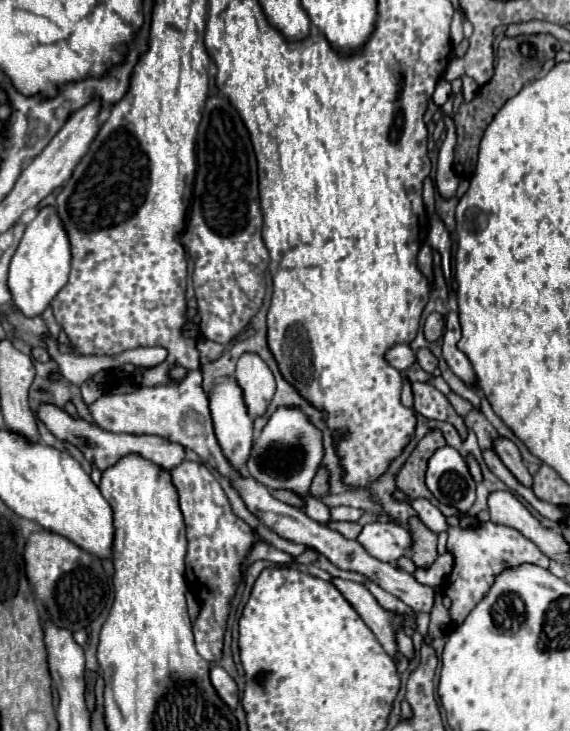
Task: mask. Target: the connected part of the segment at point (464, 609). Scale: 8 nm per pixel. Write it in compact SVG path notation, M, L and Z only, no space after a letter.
M478 522L468 528L450 528L448 530L448 544L446 550L454 556L454 568L446 578L444 584L444 594L448 596L450 590L450 618L458 626L464 622L464 618L470 614L470 610L486 596L490 590L490 584L494 584L496 576L506 570L514 568L518 564L536 564L540 568L548 568L550 560L528 540L524 538L518 530L500 526L494 522Z

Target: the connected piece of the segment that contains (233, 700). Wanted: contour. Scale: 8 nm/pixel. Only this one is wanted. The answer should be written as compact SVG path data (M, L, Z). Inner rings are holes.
M212 666L210 668L210 680L212 680L216 692L220 694L220 698L234 710L236 704L238 704L238 688L236 688L236 682L220 666Z

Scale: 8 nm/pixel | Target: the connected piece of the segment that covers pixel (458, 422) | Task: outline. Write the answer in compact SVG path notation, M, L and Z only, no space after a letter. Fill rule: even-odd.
M412 382L412 394L414 394L414 410L420 412L427 419L452 422L461 437L467 437L467 427L464 420L458 416L452 408L450 402L438 389L424 382ZM416 386L420 388L416 394Z

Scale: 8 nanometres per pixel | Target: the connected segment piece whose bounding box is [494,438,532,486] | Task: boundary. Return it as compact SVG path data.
M496 438L494 440L494 450L498 452L500 460L506 464L506 468L524 484L524 486L532 486L532 476L526 470L526 464L522 462L522 456L516 448L516 444L508 438Z

